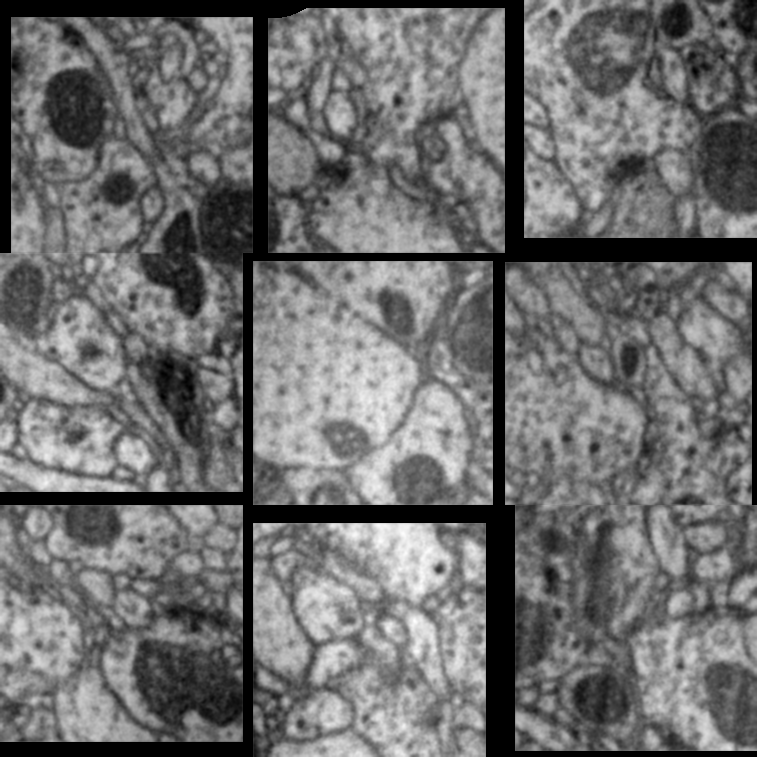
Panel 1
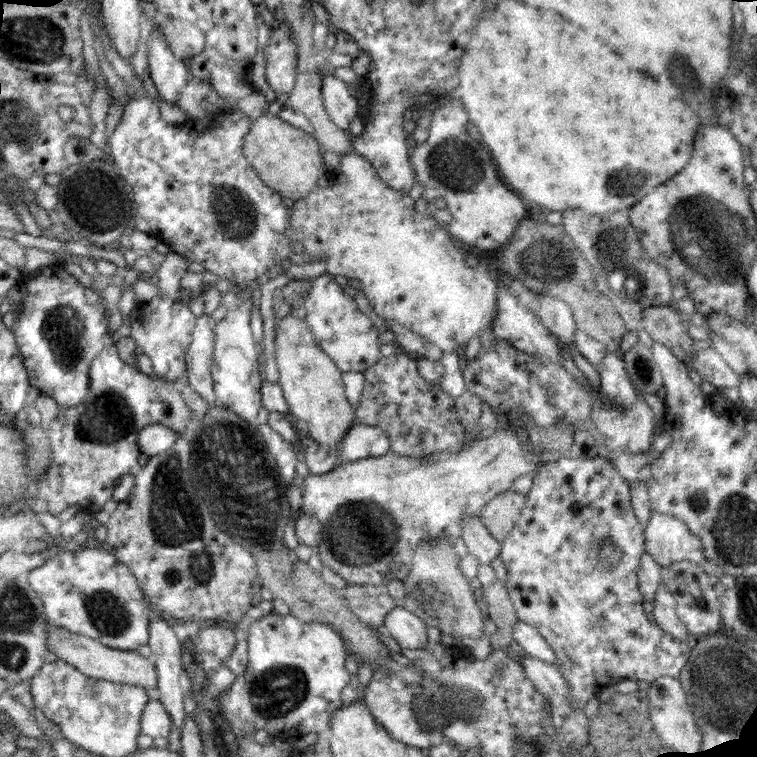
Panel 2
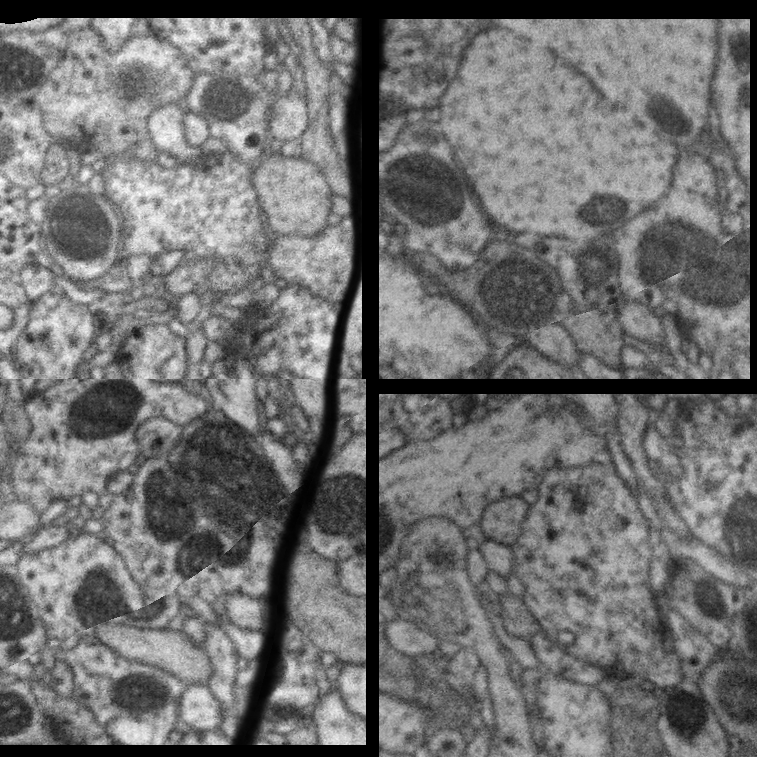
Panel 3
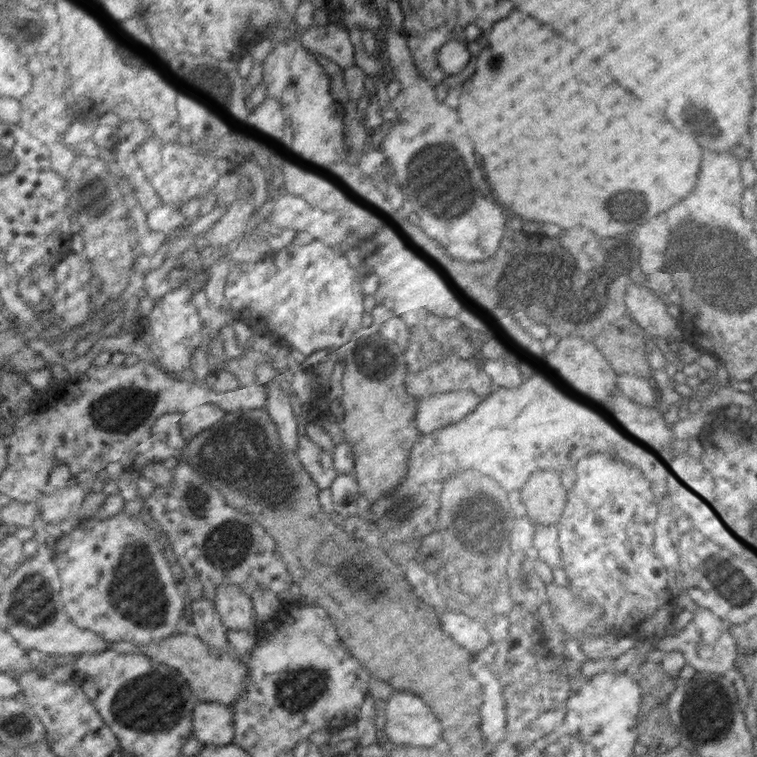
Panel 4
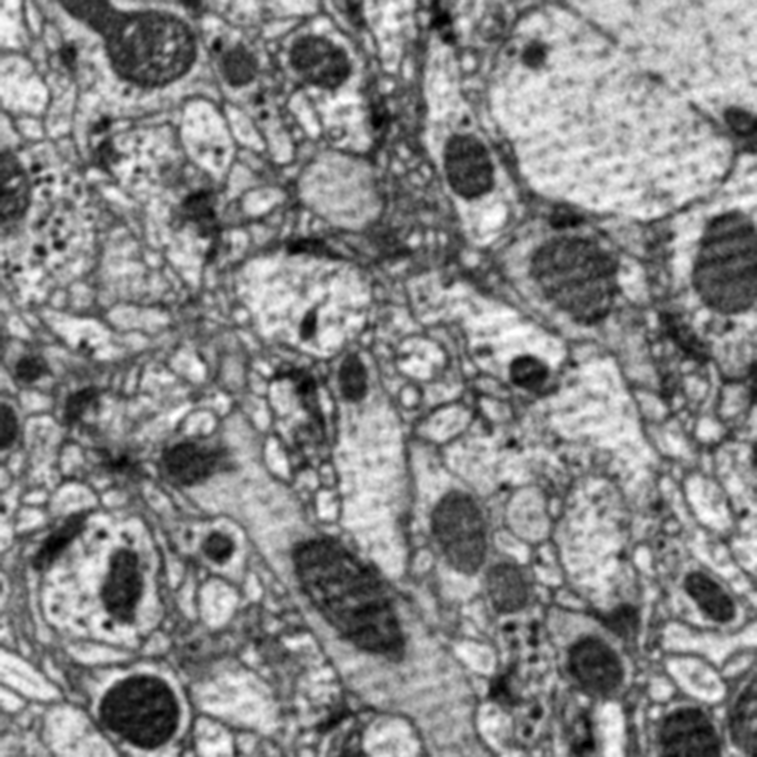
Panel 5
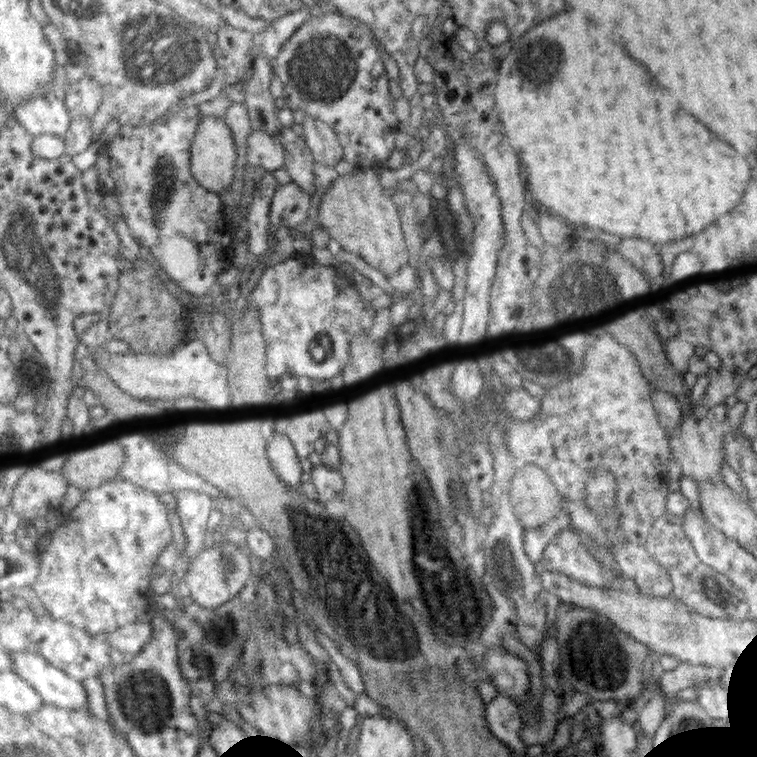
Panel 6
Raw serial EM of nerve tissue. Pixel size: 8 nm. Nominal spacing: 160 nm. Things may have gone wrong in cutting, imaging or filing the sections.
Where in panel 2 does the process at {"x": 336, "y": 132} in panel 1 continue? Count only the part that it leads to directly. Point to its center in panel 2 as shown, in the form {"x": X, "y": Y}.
{"x": 341, "y": 106}

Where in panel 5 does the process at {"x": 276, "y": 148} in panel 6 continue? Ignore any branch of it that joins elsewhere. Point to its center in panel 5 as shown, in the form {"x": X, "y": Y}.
{"x": 242, "y": 126}

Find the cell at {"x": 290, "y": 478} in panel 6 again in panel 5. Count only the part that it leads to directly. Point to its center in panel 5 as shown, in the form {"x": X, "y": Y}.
{"x": 275, "y": 456}

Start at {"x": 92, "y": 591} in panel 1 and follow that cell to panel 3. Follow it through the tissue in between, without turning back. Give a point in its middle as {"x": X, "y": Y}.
{"x": 360, "y": 577}

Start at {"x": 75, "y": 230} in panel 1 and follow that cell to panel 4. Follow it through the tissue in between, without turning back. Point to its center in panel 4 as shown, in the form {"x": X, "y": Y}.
{"x": 101, "y": 422}

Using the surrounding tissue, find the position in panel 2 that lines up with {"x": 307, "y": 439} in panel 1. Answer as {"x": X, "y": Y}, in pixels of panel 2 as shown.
{"x": 571, "y": 178}

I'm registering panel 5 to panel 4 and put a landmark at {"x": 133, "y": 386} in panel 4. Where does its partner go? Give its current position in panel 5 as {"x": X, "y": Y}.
{"x": 142, "y": 387}

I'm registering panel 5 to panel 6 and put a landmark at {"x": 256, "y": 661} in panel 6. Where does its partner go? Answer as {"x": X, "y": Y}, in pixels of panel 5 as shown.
{"x": 259, "y": 674}

